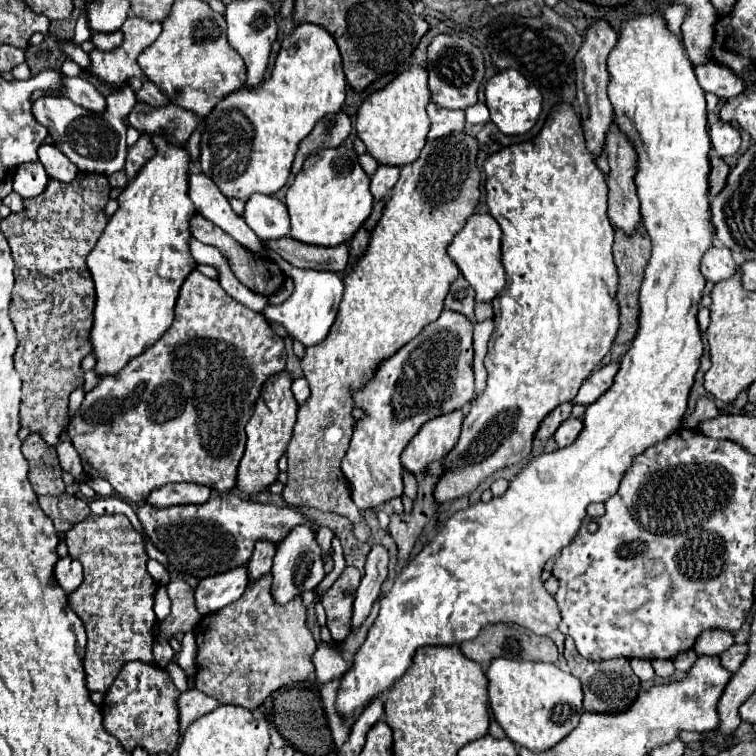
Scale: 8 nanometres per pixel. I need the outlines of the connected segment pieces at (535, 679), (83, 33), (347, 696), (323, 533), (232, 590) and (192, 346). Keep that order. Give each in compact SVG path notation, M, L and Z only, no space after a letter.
M496 658L492 660L486 678L488 700L496 722L514 744L528 750L550 750L578 726L578 720L584 714L580 680L570 672L560 670L556 664Z
M82 10L80 16L78 16L78 22L76 22L74 42L82 44L84 40L90 40L90 36L92 36L92 30L88 30L88 16L86 16L86 10Z
M640 14L622 26L618 46L608 56L608 72L608 98L614 106L614 122L620 132L626 134L638 156L634 184L640 198L642 224L652 240L652 256L644 270L638 294L638 334L634 336L630 350L622 356L620 370L610 390L586 408L584 430L574 444L530 460L528 466L510 482L504 496L458 510L434 536L434 540L404 566L390 592L382 598L380 614L368 630L364 644L354 654L350 670L340 678L334 708L344 722L352 722L364 706L392 688L406 672L420 646L462 644L464 640L472 640L486 624L496 622L520 624L534 634L550 634L556 630L560 624L560 610L540 578L546 560L556 556L574 540L582 520L586 518L586 506L590 502L606 502L606 498L618 490L622 474L632 466L634 456L662 442L682 426L688 392L704 354L702 332L696 318L706 284L700 272L700 260L704 252L712 248L716 232L708 200L708 154L712 146L706 128L704 90L694 76L694 66L688 60L680 38L666 28L666 20L658 14Z
M321 526L317 532L317 541L323 551L322 559L325 562L328 556L329 549L331 548L331 540L334 537L334 533L331 529L325 526Z
M246 568L228 570L228 574L218 574L212 578L202 578L196 586L196 608L202 616L210 616L224 606L236 602L248 586Z
M192 270L188 274L188 278L184 280L182 288L180 288L174 312L176 312L174 324L166 330L164 338L160 338L160 342L150 346L144 354L132 358L132 362L124 370L120 370L120 374L102 376L98 386L92 392L86 394L80 410L76 412L76 416L72 420L72 426L68 428L68 438L72 440L74 448L78 450L80 458L82 458L84 474L90 476L90 478L108 480L116 494L120 494L122 498L128 498L136 504L144 502L148 498L148 494L152 492L152 488L160 488L160 486L172 484L172 482L194 482L194 484L208 486L208 488L212 488L214 492L220 492L220 494L230 492L236 486L238 464L240 464L242 454L244 454L244 444L246 444L244 428L248 424L248 418L252 416L252 406L254 406L256 398L260 396L262 382L266 382L266 378L270 378L272 374L278 374L286 368L286 352L284 352L282 338L274 334L268 320L260 312L248 310L246 306L240 306L240 302L236 302L232 296L228 296L222 290L222 286L218 284L218 280L212 280L198 270Z

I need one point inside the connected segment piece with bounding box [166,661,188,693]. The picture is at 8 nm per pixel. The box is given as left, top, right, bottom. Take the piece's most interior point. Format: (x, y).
(176, 673)

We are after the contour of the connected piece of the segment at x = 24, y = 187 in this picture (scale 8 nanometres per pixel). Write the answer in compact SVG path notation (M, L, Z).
M26 162L16 168L14 190L22 198L36 198L38 194L44 192L48 180L50 178L48 178L44 166L40 166L40 162Z

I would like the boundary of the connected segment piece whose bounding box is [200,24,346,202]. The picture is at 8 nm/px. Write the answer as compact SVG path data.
M298 24L292 34L282 40L282 48L276 56L276 64L270 72L270 78L266 78L260 86L238 88L230 92L212 108L212 114L206 116L200 140L202 172L210 180L214 180L214 184L226 198L240 198L246 202L254 192L274 194L286 184L290 176L290 166L298 142L310 134L312 126L324 114L340 112L344 100L346 78L342 72L342 58L332 34L328 34L326 28L316 24Z

